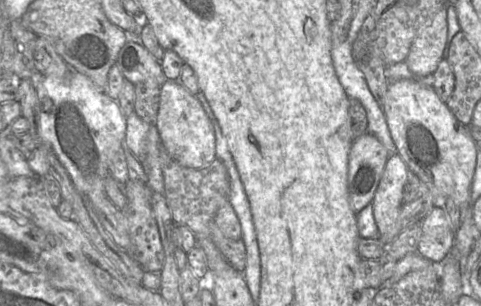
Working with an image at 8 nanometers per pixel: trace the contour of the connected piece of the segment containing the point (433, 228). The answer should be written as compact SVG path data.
M435 206L422 220L418 252L433 262L442 262L454 244L454 234L444 208Z

